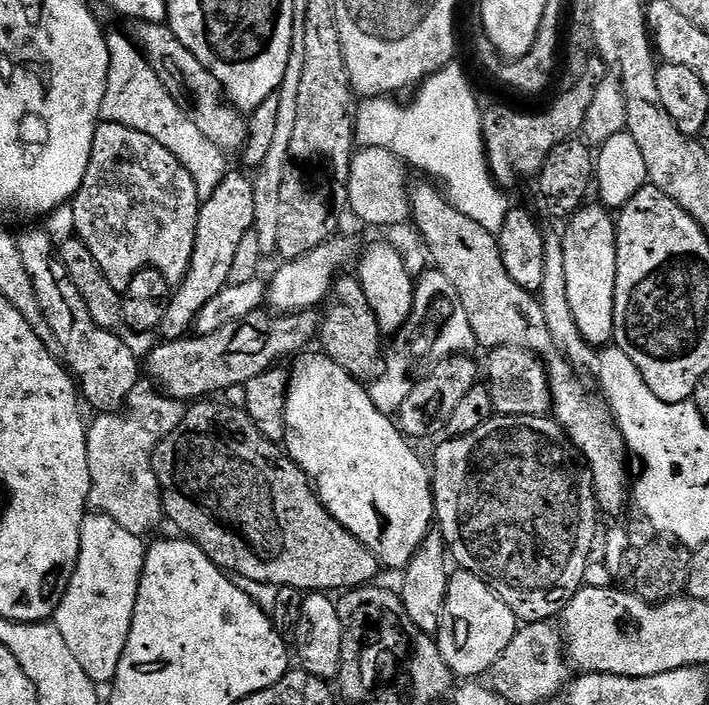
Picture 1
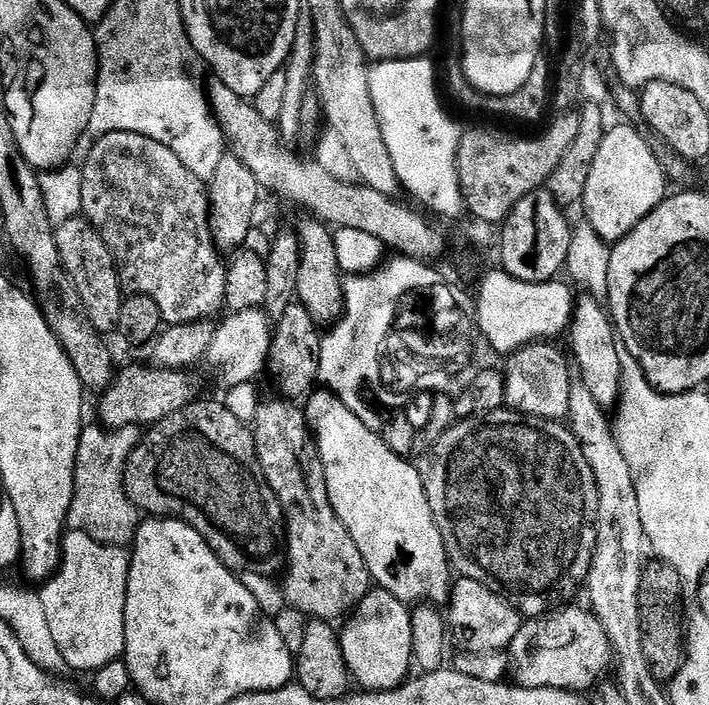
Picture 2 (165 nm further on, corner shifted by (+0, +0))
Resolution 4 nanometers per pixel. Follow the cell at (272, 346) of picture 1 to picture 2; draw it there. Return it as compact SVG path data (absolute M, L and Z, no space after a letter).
M128 368L124 373L113 379L110 387L105 388L99 397L100 404L104 407L105 429L131 428L133 426L151 426L158 417L168 415L170 406L183 406L193 403L197 399L196 380L187 371L157 368Z

